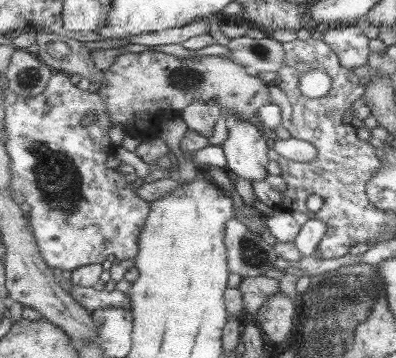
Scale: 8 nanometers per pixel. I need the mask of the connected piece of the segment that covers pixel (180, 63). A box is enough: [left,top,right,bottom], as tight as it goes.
[98,49,270,129]

